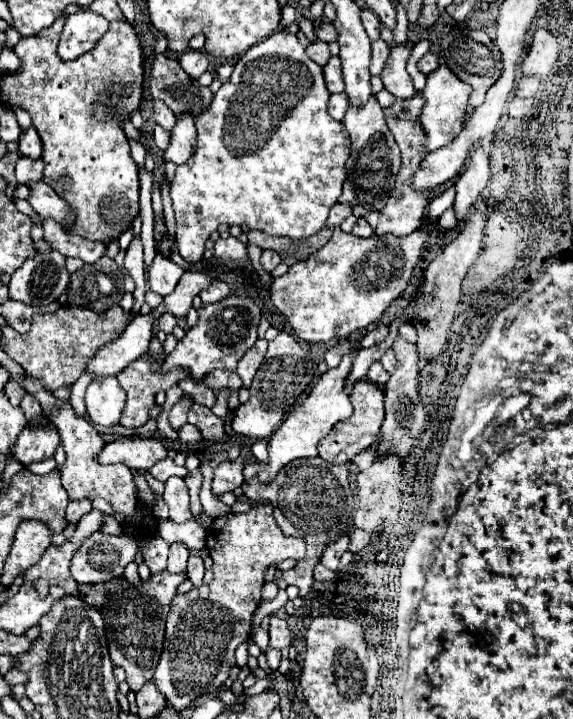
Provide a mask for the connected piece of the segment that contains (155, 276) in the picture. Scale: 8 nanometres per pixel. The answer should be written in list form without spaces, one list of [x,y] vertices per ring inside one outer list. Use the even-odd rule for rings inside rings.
[[[156,254],[150,270],[148,270],[148,284],[150,284],[150,290],[160,294],[160,296],[166,296],[170,294],[180,276],[184,274],[184,268],[178,266],[176,262],[172,262],[168,256],[162,256],[162,254]]]

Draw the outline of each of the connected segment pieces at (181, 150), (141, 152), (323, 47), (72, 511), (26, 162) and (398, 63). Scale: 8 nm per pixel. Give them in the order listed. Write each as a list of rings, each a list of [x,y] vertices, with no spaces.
[[[178,116],[176,128],[172,130],[172,140],[164,150],[164,162],[184,164],[196,148],[196,128],[192,116]]]
[[[130,140],[130,150],[132,150],[132,158],[134,158],[134,162],[138,164],[138,168],[144,168],[144,162],[146,162],[146,148],[142,146],[142,144],[138,144],[138,142],[132,142]]]
[[[314,42],[314,44],[310,44],[308,48],[306,48],[306,54],[308,54],[308,58],[310,60],[314,60],[318,66],[324,66],[326,62],[328,62],[328,58],[330,58],[330,50],[328,50],[328,44],[324,44],[324,42]]]
[[[76,500],[76,502],[70,502],[68,508],[66,508],[66,520],[68,524],[76,524],[86,512],[90,512],[90,500]]]
[[[20,156],[20,160],[16,162],[16,178],[18,178],[18,184],[28,184],[28,182],[42,180],[42,172],[44,172],[42,158],[30,160],[26,156]]]
[[[396,46],[390,50],[390,58],[382,70],[382,82],[384,88],[398,100],[410,100],[416,96],[414,84],[410,74],[406,72],[406,62],[408,62],[410,50],[404,46]]]

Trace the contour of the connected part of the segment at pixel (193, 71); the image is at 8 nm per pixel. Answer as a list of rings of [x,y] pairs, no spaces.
[[[188,50],[180,56],[180,66],[186,70],[188,76],[192,78],[200,78],[208,66],[210,66],[210,60],[204,52],[196,52],[196,50]]]

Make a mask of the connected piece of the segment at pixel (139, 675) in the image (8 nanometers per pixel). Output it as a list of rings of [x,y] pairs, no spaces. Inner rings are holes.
[[[152,574],[148,582],[140,586],[132,586],[130,582],[110,580],[104,584],[96,584],[96,590],[82,596],[90,606],[102,608],[100,612],[106,618],[108,626],[108,644],[110,644],[110,658],[116,666],[126,670],[126,682],[130,684],[132,692],[138,692],[150,678],[162,654],[164,642],[164,624],[166,614],[170,610],[170,600],[176,594],[176,586],[186,580],[186,574]]]

